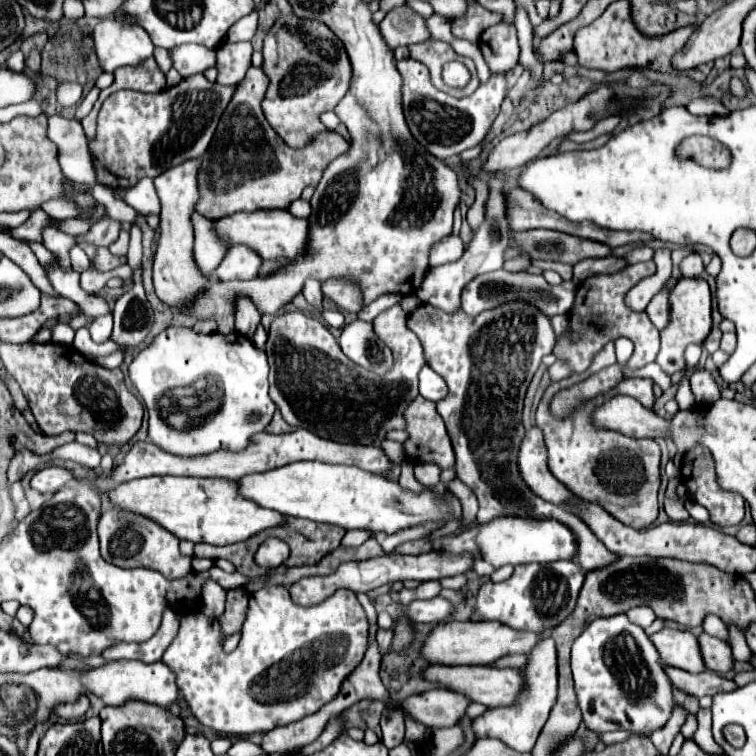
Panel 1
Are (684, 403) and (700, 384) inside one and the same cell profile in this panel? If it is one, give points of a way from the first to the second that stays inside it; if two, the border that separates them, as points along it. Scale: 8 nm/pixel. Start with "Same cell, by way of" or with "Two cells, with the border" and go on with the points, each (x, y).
Two cells, with the border (688, 377), (690, 380), (690, 388), (693, 392), (696, 405)

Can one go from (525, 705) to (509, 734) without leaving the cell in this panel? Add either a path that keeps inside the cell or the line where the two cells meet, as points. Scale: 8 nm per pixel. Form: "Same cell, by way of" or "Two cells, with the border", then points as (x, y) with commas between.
Same cell, by way of (524, 721)

